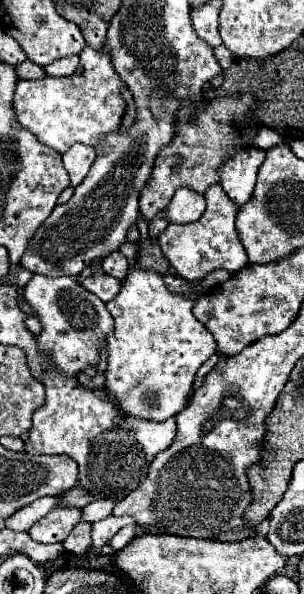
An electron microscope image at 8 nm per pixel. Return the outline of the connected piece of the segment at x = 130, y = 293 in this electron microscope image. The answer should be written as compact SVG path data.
M138 256L130 264L128 276L122 284L118 298L106 304L108 312L114 318L114 330L108 336L108 368L106 368L106 390L118 400L116 406L128 414L146 420L162 422L170 416L176 416L186 408L188 392L192 390L194 376L198 368L216 354L214 336L194 318L192 314L194 300L174 294L166 288L162 276L154 270L146 270L138 264Z

